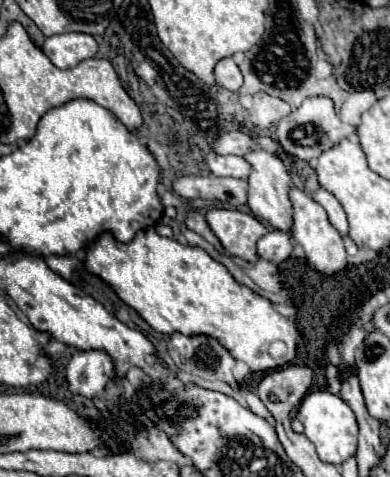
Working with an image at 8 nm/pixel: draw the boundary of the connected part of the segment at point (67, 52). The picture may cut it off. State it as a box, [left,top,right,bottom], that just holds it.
[43,34,97,70]

